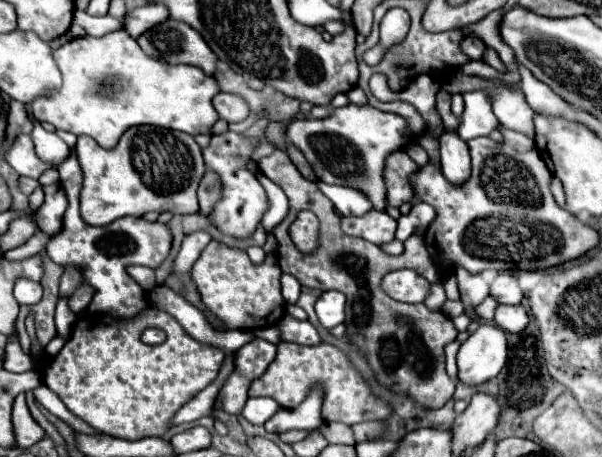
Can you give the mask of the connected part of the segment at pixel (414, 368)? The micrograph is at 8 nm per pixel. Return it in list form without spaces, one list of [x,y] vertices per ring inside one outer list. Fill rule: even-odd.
[[[274,151],[272,155],[260,159],[258,167],[270,181],[282,187],[290,201],[290,211],[286,219],[272,229],[272,235],[278,239],[278,263],[282,271],[298,277],[304,287],[336,289],[346,293],[346,325],[350,341],[358,345],[360,351],[364,351],[376,373],[376,379],[398,393],[408,393],[426,407],[442,407],[456,389],[456,383],[448,377],[444,369],[444,345],[454,341],[458,335],[452,319],[448,319],[442,311],[428,309],[423,303],[394,301],[380,287],[382,277],[396,269],[414,269],[428,281],[440,279],[440,269],[436,267],[424,245],[424,235],[412,235],[404,243],[406,249],[402,255],[388,255],[374,243],[344,235],[340,229],[340,217],[336,215],[332,201],[318,189],[314,181],[308,181],[300,175],[300,171],[292,165],[290,157],[284,151]],[[302,209],[316,213],[316,217],[320,219],[320,249],[312,255],[300,253],[288,235],[290,223]],[[398,315],[408,317],[408,321],[396,321]]]

